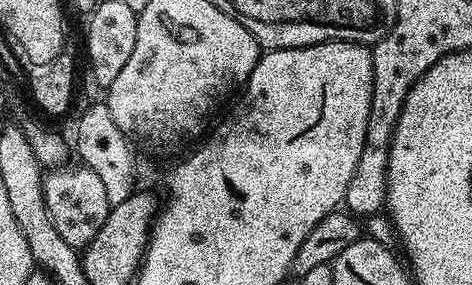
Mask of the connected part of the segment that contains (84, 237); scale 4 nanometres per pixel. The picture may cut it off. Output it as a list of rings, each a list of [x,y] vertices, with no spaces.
[[[63,164],[49,169],[44,174],[44,199],[48,218],[54,224],[54,228],[58,228],[58,236],[62,236],[62,240],[66,240],[70,248],[80,252],[90,244],[90,240],[94,240],[94,236],[98,236],[98,228],[106,224],[110,207],[101,177],[86,165],[70,165]]]

